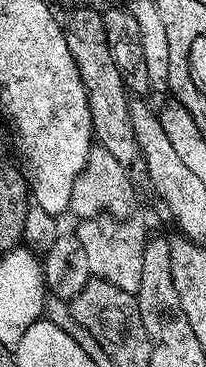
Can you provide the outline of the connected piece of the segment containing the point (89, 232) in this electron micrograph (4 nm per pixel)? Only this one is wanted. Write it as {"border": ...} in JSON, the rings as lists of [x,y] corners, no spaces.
{"border":[[[136,216],[112,218],[84,218],[73,232],[81,240],[81,248],[89,259],[92,275],[100,282],[108,282],[125,292],[138,295],[141,288],[141,268],[145,261],[145,244],[149,237],[147,226]]]}

